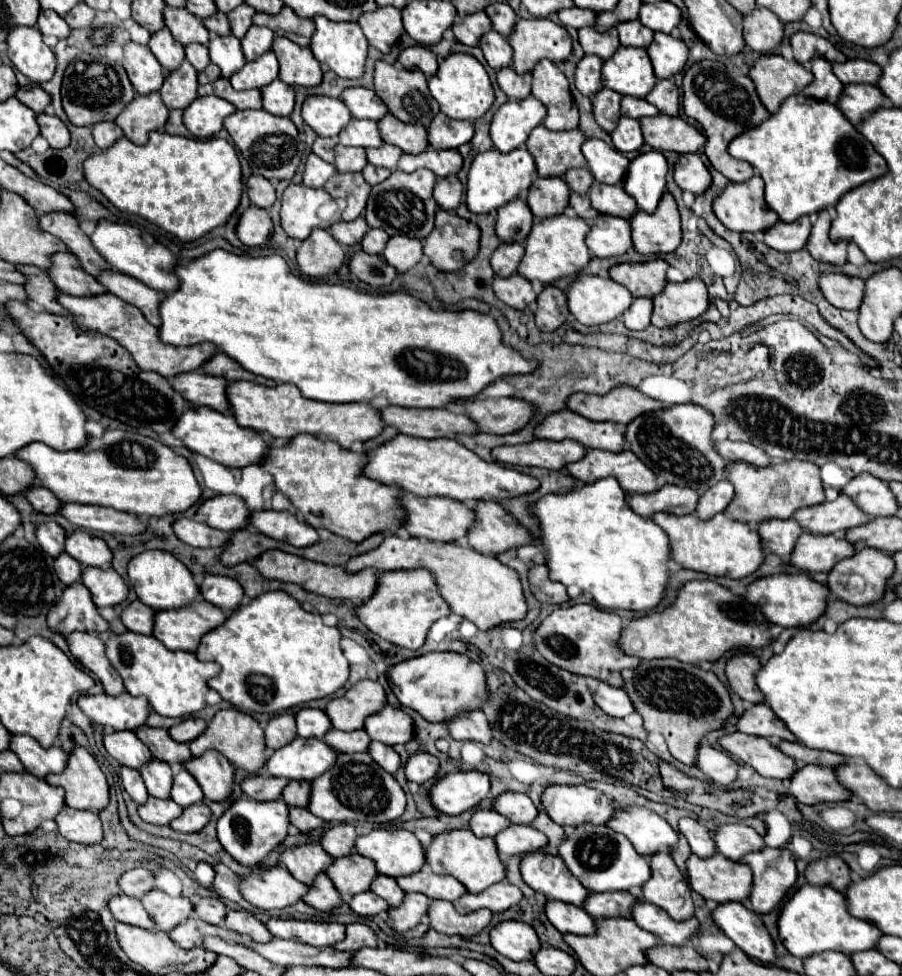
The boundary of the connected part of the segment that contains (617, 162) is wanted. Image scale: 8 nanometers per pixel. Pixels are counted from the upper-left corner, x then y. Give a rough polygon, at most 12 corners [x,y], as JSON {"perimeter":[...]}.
{"perimeter":[[589,138],[583,156],[597,182],[621,184],[629,158]]}

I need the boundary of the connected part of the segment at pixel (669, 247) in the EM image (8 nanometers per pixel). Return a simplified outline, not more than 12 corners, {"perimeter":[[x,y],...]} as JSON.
{"perimeter":[[671,192],[653,214],[631,218],[639,254],[667,254],[681,244],[681,218]]}

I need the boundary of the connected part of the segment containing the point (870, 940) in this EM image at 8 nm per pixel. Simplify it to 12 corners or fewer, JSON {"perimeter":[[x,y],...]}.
{"perimeter":[[805,884],[779,916],[793,956],[877,948],[847,898]]}

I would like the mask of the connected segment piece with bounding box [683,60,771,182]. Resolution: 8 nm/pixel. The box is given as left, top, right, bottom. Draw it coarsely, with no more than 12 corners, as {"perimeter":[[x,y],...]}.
{"perimeter":[[719,60],[685,70],[683,110],[731,182],[755,174],[729,140],[771,116],[749,76]]}

